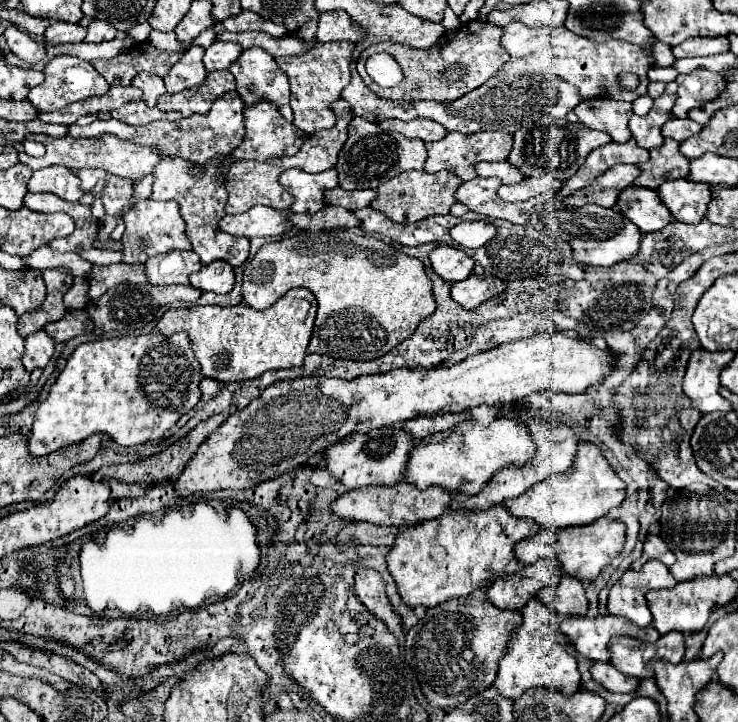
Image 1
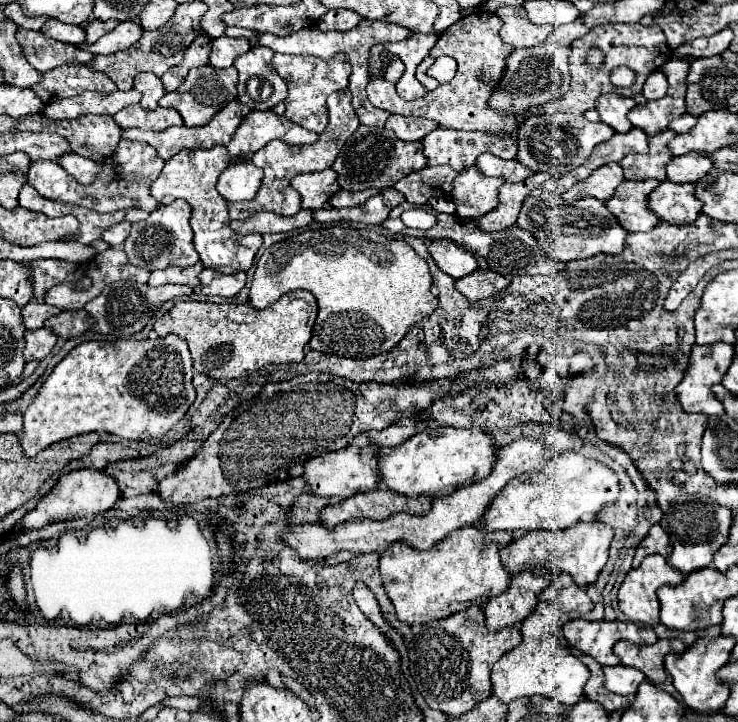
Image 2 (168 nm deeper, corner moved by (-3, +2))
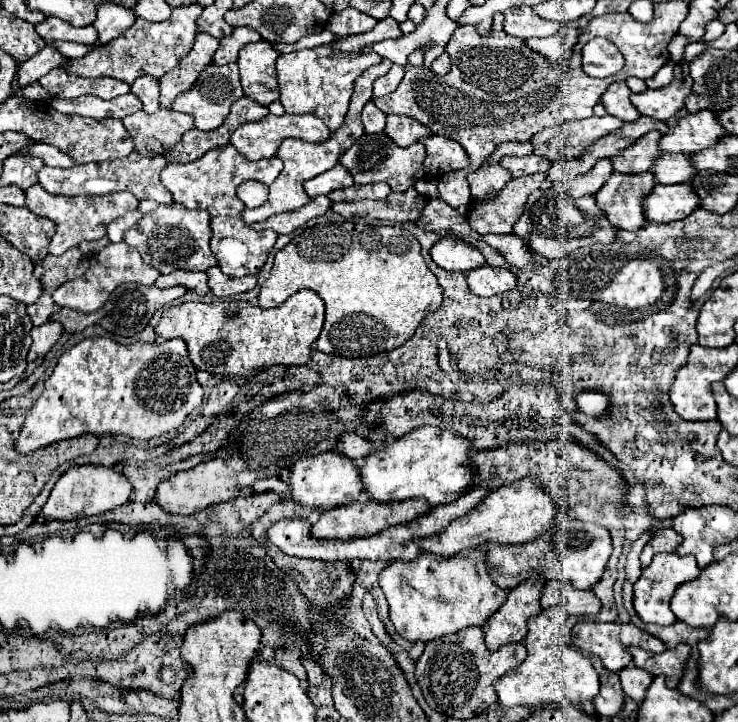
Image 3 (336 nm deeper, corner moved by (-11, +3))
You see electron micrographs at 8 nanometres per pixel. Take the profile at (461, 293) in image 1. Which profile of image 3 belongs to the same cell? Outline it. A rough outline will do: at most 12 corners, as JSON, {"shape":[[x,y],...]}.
{"shape":[[481,266],[467,272],[473,294],[487,298],[513,290],[507,268]]}

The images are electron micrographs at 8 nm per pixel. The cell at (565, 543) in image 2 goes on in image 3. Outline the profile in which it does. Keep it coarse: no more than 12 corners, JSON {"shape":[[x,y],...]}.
{"shape":[[571,520],[527,544],[491,546],[503,590],[533,574],[591,590],[613,550],[603,526]]}

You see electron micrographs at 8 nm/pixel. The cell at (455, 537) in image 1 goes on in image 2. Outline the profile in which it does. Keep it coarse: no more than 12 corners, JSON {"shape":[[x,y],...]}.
{"shape":[[509,531],[393,543],[383,587],[407,625],[481,605],[511,581]]}

